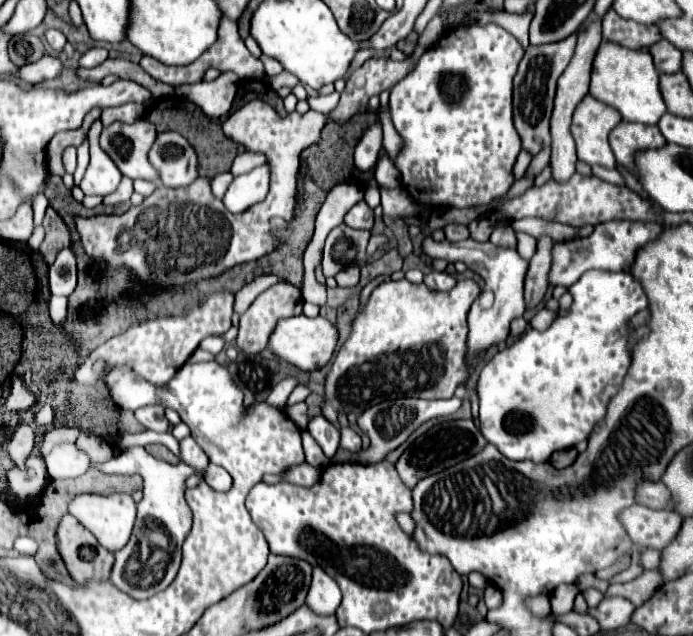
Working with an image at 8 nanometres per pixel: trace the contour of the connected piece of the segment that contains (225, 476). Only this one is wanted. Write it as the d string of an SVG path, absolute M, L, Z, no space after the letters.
M208 464L208 468L204 470L204 480L208 482L210 488L214 488L218 492L224 492L232 486L230 474L222 466L216 466L216 464Z

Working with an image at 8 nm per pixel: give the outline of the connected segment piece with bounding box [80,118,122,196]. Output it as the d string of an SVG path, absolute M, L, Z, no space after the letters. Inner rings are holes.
M100 118L92 122L88 136L90 136L90 164L86 168L86 174L80 182L80 188L84 194L112 194L116 186L120 184L120 170L116 164L110 160L110 156L100 148L98 144L98 134L102 132L102 122Z

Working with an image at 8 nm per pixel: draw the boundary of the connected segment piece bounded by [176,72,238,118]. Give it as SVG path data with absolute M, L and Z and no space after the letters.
M222 72L212 82L180 84L180 86L176 86L176 94L184 96L186 100L200 106L206 116L220 118L232 106L232 100L236 96L236 82L238 82L238 78L232 72Z

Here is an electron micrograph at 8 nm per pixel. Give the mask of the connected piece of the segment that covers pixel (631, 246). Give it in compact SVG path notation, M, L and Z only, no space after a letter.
M612 220L598 224L588 238L576 238L568 242L556 242L552 246L552 266L548 272L548 284L570 288L586 270L606 270L606 272L624 272L632 264L632 256L646 242L654 240L662 232L662 226L652 222L628 222Z

